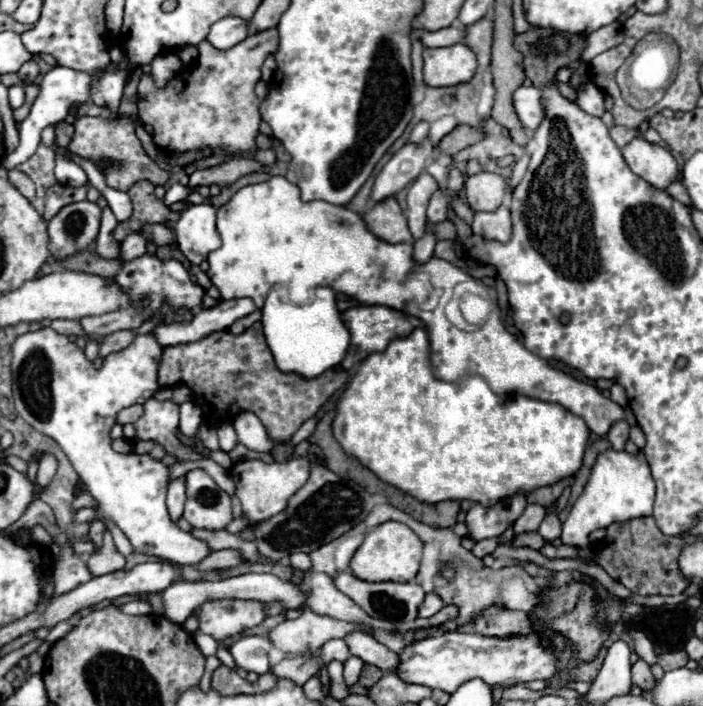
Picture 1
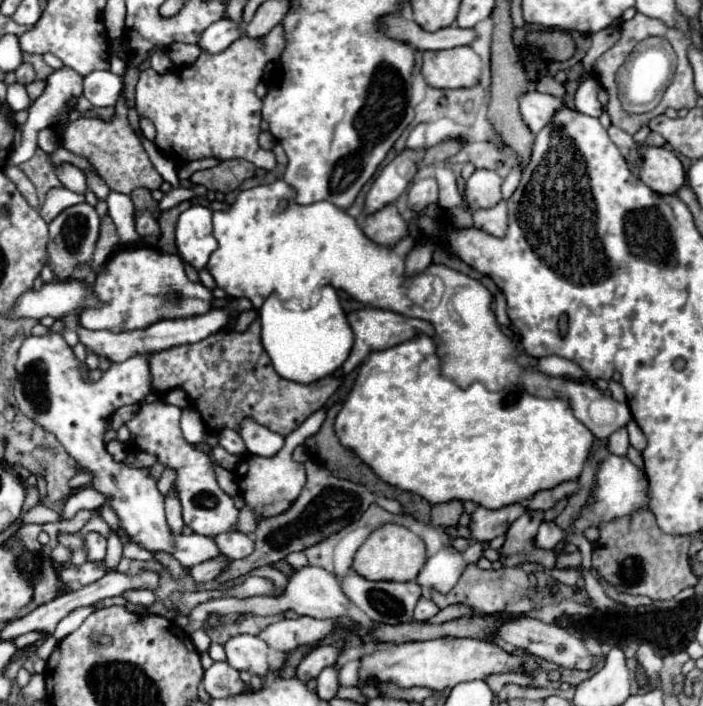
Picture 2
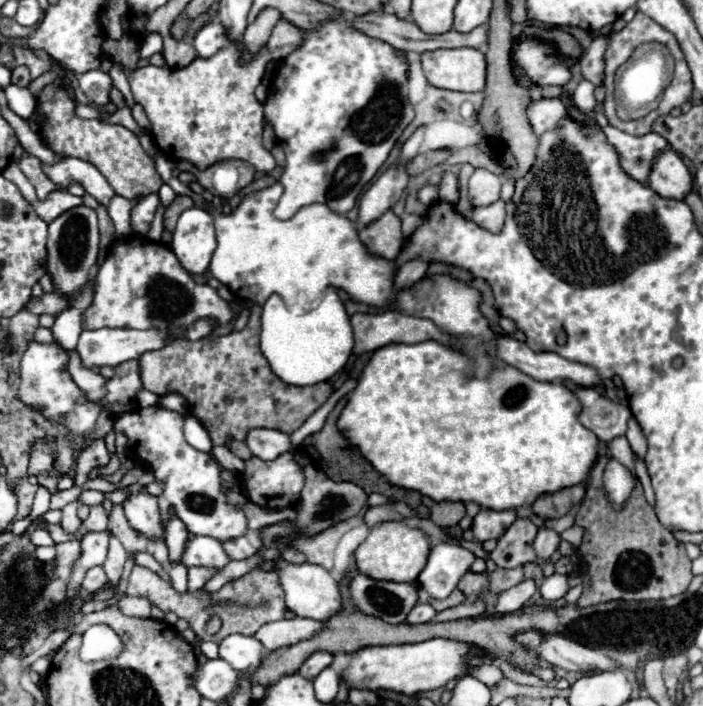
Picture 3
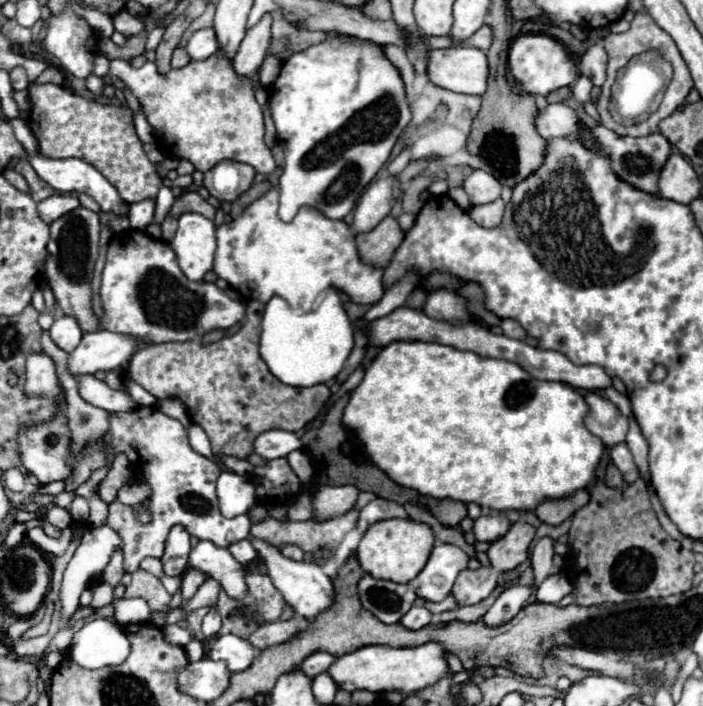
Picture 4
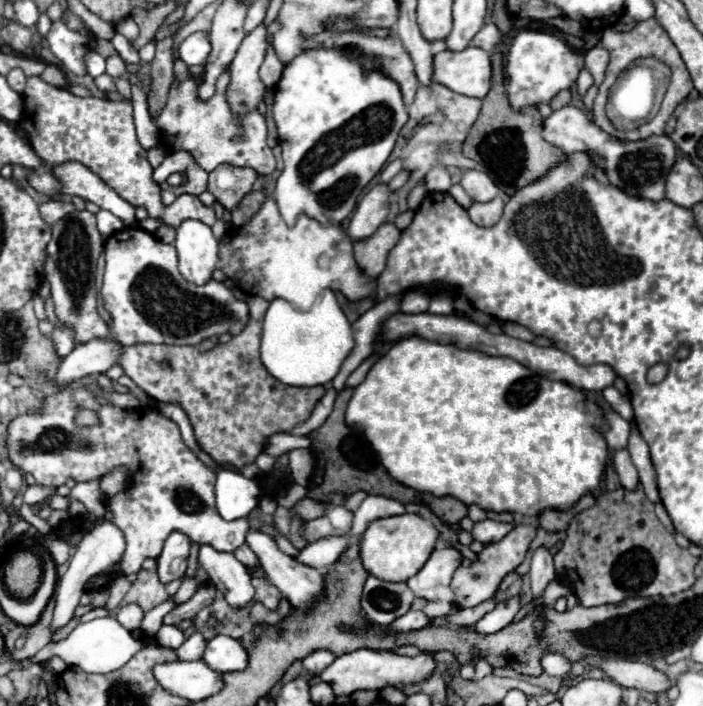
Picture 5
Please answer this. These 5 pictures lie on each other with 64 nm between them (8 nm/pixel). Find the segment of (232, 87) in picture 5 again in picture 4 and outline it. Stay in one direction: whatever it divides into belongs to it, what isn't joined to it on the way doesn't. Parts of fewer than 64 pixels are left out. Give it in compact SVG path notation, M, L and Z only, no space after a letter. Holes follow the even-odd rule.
M268 14L260 20L260 24L256 24L256 28L250 28L232 60L236 74L250 80L254 90L262 88L262 84L254 80L254 76L270 48L270 24L272 24L272 16Z

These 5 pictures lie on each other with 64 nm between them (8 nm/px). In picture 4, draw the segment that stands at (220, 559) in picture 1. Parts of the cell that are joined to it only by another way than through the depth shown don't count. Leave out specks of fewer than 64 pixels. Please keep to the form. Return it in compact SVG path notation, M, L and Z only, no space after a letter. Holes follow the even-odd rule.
M188 568L188 572L182 576L182 588L180 588L182 598L184 598L184 600L190 600L206 578L208 578L208 576L206 576L204 572L200 572L200 570L196 570L196 568Z

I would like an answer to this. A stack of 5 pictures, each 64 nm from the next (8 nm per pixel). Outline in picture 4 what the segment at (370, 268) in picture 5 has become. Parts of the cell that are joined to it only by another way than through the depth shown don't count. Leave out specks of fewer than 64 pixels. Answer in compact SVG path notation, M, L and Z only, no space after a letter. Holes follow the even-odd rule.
M384 218L372 232L366 232L364 236L356 236L356 246L360 260L374 268L384 268L394 250L400 246L404 238L404 232L400 230L398 222L394 218Z

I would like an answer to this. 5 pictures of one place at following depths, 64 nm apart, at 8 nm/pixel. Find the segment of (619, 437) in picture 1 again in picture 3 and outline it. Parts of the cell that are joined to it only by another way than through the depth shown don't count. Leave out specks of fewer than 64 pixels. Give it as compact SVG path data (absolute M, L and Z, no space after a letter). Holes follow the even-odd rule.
M624 436L612 440L612 444L608 444L608 450L610 450L610 454L612 454L614 460L618 460L618 462L620 462L622 466L626 466L632 474L636 474L636 470L634 470L634 454L632 454L630 444L628 444L628 440L626 440Z

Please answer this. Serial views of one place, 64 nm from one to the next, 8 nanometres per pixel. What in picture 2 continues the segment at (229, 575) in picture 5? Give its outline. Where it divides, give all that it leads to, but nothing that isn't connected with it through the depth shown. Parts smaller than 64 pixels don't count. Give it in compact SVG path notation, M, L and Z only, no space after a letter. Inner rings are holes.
M48 332L46 336L30 336L22 342L16 370L18 380L14 384L14 396L20 410L36 420L44 430L52 432L78 462L78 468L94 474L92 486L108 496L108 504L120 518L130 540L150 552L170 552L184 568L192 568L220 556L216 542L208 536L172 536L164 518L164 496L156 490L156 480L150 478L144 468L130 468L114 462L104 448L102 438L110 426L108 418L112 418L120 406L142 402L146 394L152 392L146 354L132 356L132 360L124 360L120 364L110 364L110 370L104 372L98 382L88 384L80 378L80 366L72 348L60 334Z

